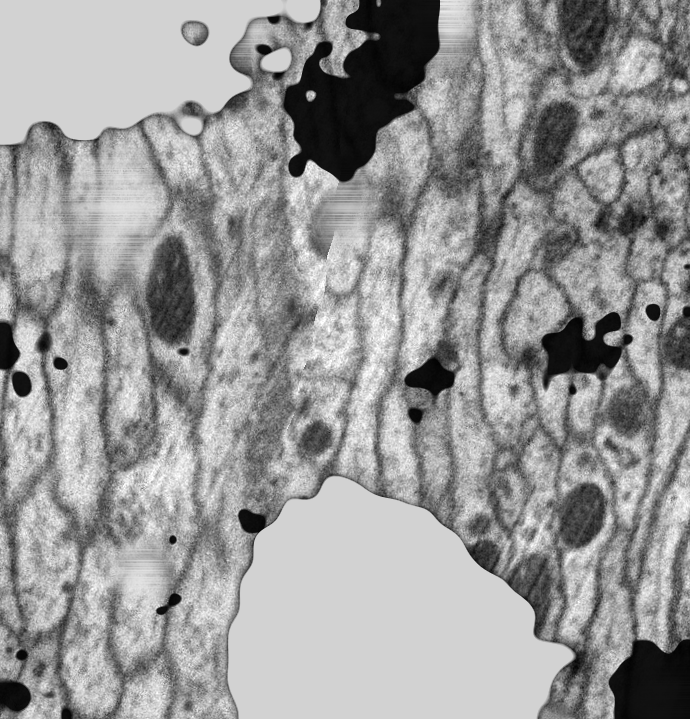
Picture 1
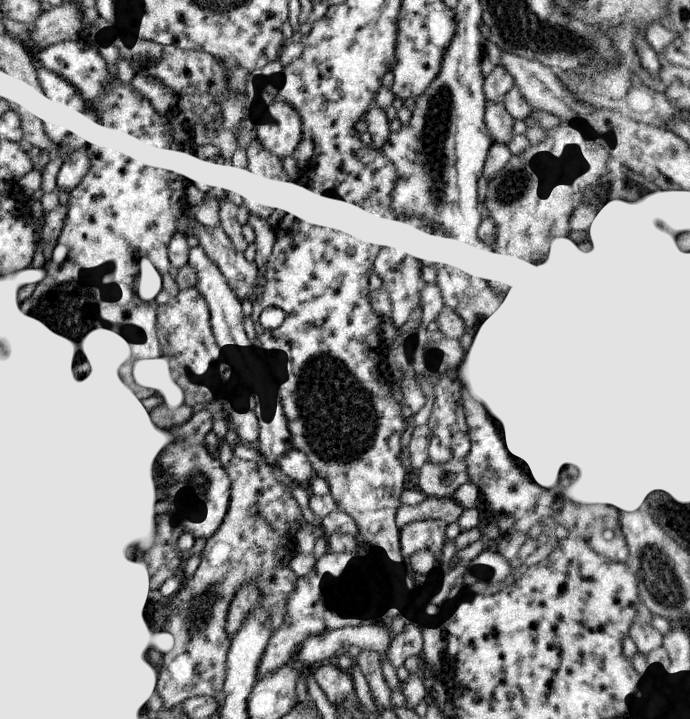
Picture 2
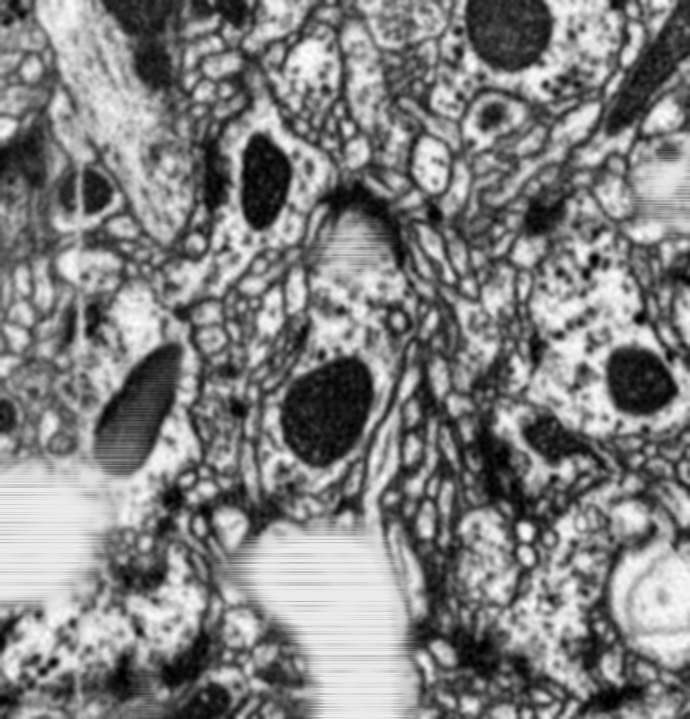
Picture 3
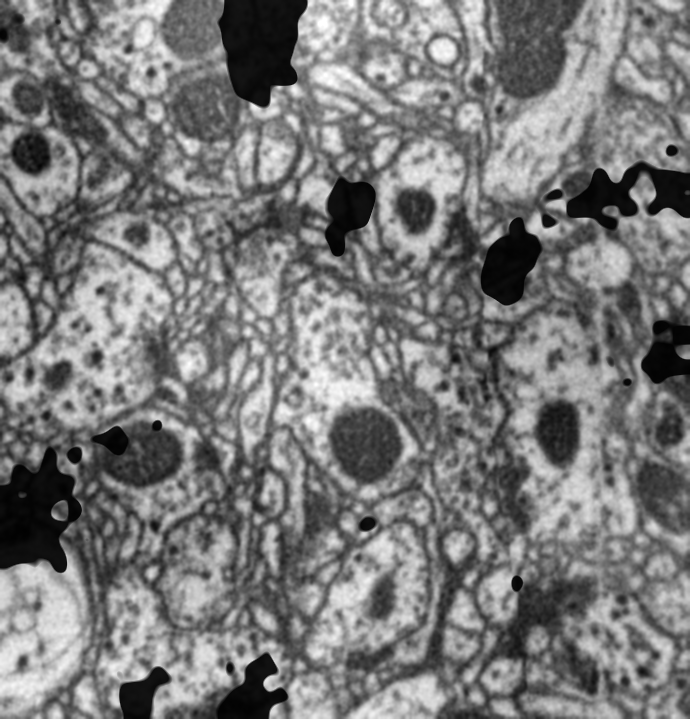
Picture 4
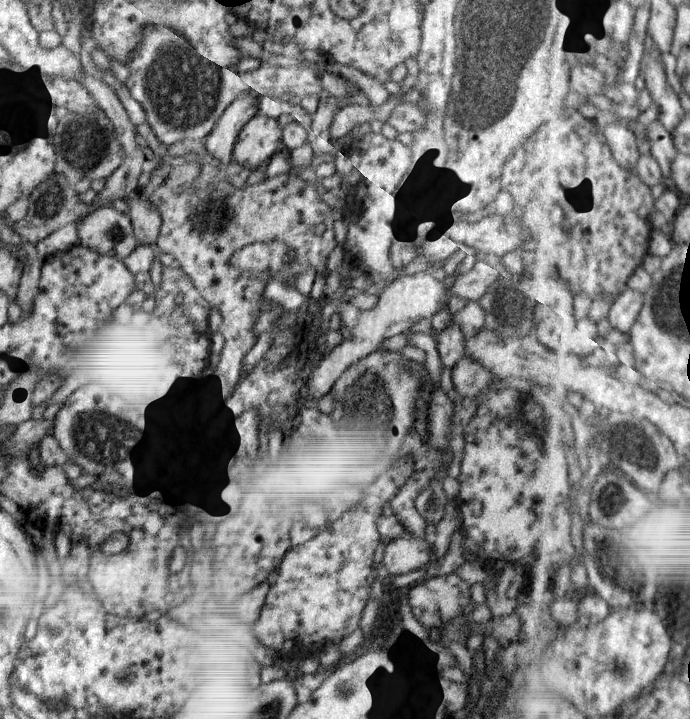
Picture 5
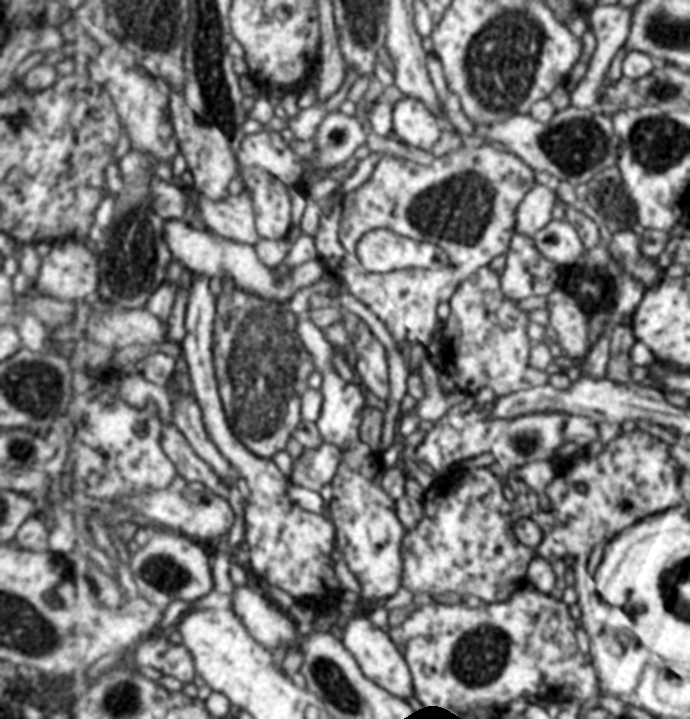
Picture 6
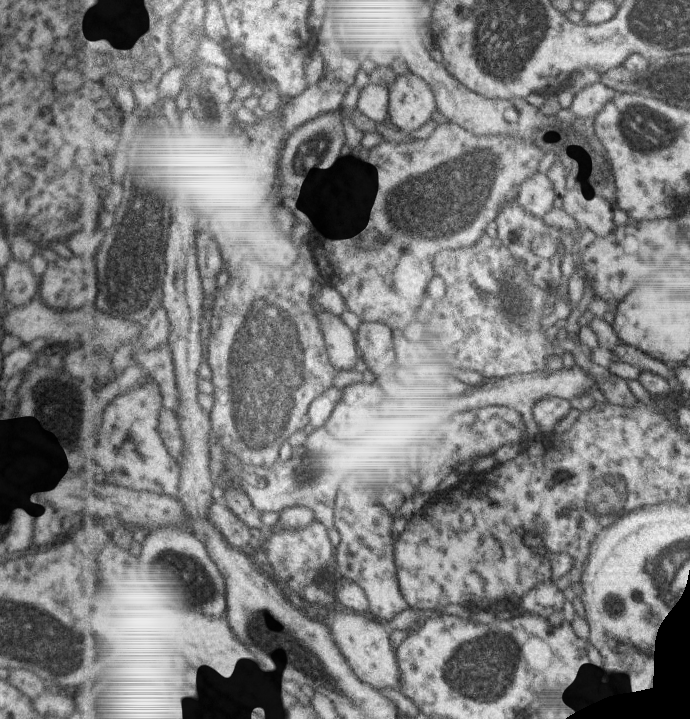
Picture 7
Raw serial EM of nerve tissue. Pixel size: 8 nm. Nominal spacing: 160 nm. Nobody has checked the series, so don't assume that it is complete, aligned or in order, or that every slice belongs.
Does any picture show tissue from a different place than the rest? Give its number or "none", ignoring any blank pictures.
1

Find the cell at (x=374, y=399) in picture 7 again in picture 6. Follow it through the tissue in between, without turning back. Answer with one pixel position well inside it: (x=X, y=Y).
(x=368, y=532)

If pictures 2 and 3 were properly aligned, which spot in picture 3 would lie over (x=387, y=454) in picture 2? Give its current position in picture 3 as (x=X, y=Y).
(x=275, y=447)

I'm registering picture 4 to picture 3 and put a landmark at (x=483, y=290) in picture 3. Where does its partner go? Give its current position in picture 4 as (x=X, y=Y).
(x=216, y=293)

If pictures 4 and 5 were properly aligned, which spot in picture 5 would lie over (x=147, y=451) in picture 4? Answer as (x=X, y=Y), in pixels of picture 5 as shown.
(x=94, y=440)

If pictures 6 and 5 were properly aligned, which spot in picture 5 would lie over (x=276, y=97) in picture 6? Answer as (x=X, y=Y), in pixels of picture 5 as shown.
(x=373, y=97)

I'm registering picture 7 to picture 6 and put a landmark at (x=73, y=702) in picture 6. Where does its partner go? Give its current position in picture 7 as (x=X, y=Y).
(x=82, y=712)

